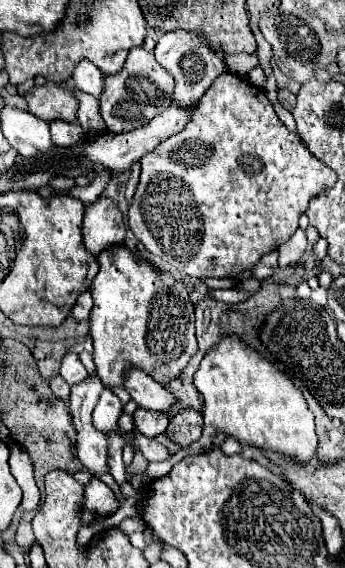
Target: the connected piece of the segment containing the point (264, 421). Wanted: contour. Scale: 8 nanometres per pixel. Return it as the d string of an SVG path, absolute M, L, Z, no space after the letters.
M227 336L207 352L199 370L195 372L195 388L203 396L203 436L185 450L179 450L171 460L149 462L146 473L152 480L167 475L172 466L185 456L209 452L217 432L223 432L227 438L233 438L243 446L289 456L299 464L309 464L317 456L319 438L315 432L313 414L307 408L303 394L271 362L261 358L255 350L245 348L239 338Z

